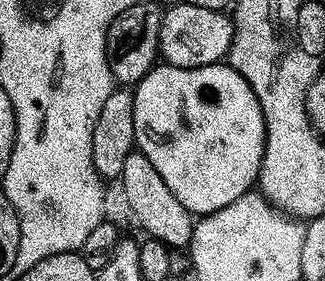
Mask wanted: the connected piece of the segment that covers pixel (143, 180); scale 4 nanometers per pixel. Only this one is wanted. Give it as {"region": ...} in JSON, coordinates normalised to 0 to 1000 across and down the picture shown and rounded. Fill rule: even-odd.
{"region":[[[409,534],[385,562],[372,651],[378,651],[378,698],[391,708],[391,726],[403,737],[418,790],[452,822],[449,836],[462,851],[492,854],[529,890],[563,890],[585,872],[588,836],[600,815],[594,762],[569,747],[557,719],[545,719],[532,676],[508,662],[508,633],[483,619],[471,577],[458,577],[458,562],[446,562],[440,541]]]}

